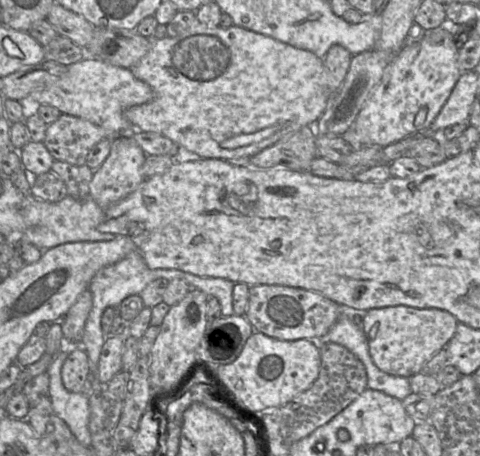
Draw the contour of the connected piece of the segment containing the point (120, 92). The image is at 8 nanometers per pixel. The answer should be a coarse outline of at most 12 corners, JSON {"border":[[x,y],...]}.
{"border":[[85,58],[20,100],[26,118],[43,105],[114,135],[150,102],[131,69]]}

